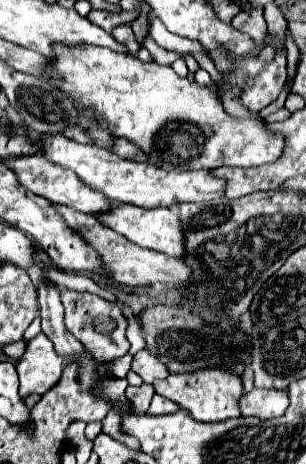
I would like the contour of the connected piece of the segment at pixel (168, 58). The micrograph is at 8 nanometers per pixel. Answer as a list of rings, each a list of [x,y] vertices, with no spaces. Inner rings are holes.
[[[150,38],[144,40],[144,46],[146,46],[146,50],[152,54],[152,58],[154,58],[156,64],[172,64],[176,58],[180,58],[176,52],[168,52],[168,50],[156,46],[156,42],[152,42]]]

